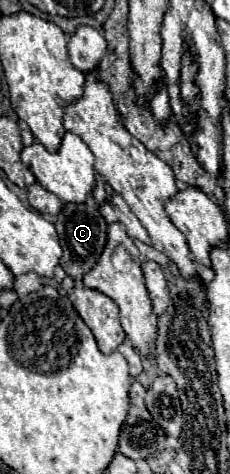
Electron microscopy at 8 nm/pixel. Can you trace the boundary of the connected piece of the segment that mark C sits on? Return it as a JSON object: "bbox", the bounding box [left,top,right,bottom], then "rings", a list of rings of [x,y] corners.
{"bbox":[56,201,106,281],"rings":[[[92,201],[86,203],[66,203],[62,211],[56,217],[56,231],[60,237],[60,247],[62,247],[62,259],[60,265],[64,271],[74,277],[74,281],[82,281],[84,273],[96,265],[104,245],[106,245],[106,221],[100,217],[96,205]]]}

